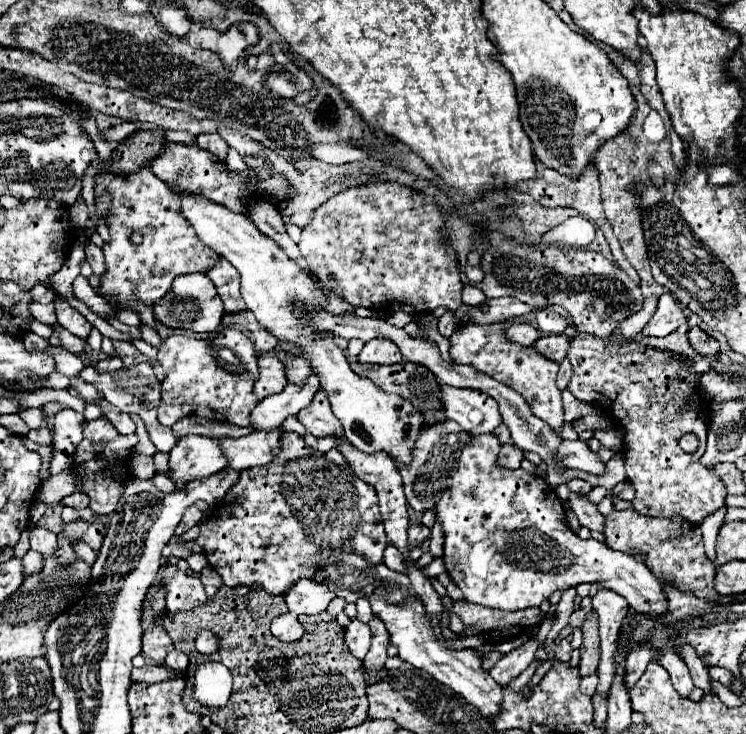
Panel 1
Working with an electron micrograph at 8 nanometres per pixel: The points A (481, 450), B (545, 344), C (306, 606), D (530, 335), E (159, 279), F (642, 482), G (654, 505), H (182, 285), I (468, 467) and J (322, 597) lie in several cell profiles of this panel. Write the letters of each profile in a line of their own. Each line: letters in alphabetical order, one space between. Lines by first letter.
A I
B
C J
D
E
F G
H

